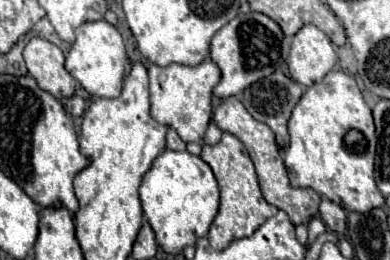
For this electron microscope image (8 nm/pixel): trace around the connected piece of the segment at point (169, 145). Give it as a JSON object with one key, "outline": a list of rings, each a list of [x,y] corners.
{"outline":[[[170,128],[168,134],[166,134],[166,150],[174,150],[174,152],[186,150],[186,144],[180,140],[180,136],[178,136],[172,128]]]}

